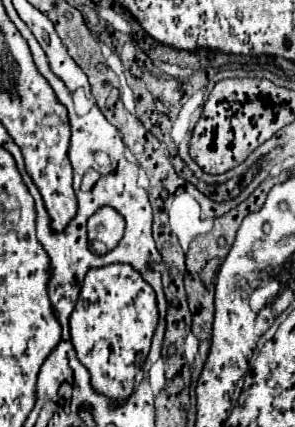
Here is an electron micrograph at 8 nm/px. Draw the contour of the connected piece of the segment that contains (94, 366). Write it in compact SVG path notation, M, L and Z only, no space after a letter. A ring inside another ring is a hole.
M116 263L86 273L80 297L70 315L70 335L78 361L88 369L92 389L116 405L132 395L134 375L150 351L150 339L158 323L156 295L130 265Z

